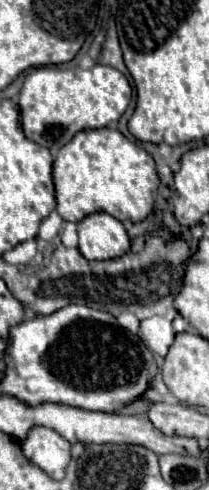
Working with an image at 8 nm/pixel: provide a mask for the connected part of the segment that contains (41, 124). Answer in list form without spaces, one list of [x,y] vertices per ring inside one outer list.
[[[94,64],[90,70],[82,68],[32,68],[24,78],[20,90],[22,130],[28,140],[42,144],[56,154],[80,130],[104,128],[126,112],[132,98],[132,88],[122,72],[112,66]]]

